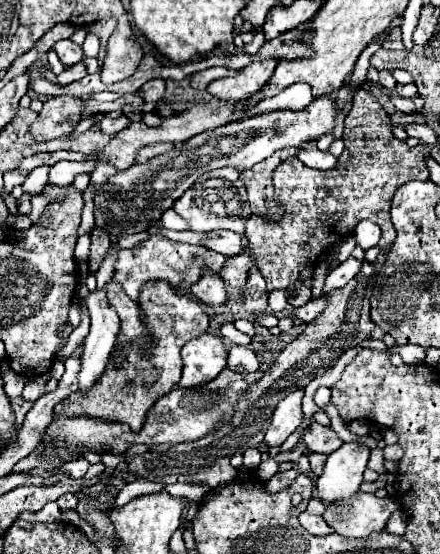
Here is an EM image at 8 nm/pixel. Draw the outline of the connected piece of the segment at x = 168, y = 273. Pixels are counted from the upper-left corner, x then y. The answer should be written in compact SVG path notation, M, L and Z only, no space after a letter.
M153 236L153 238L137 244L131 250L123 250L121 254L117 254L115 272L113 272L111 280L121 284L121 290L131 300L139 298L139 288L147 280L165 280L173 288L187 288L187 286L195 284L199 280L199 276L201 276L201 268L205 266L207 258L211 256L211 252L207 248L203 248L203 246L179 244L179 242L173 242L169 238L163 238L163 236Z

